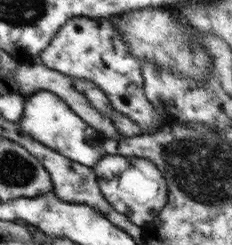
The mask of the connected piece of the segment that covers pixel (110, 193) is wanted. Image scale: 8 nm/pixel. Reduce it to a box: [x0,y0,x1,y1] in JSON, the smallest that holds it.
[95,155,168,227]

